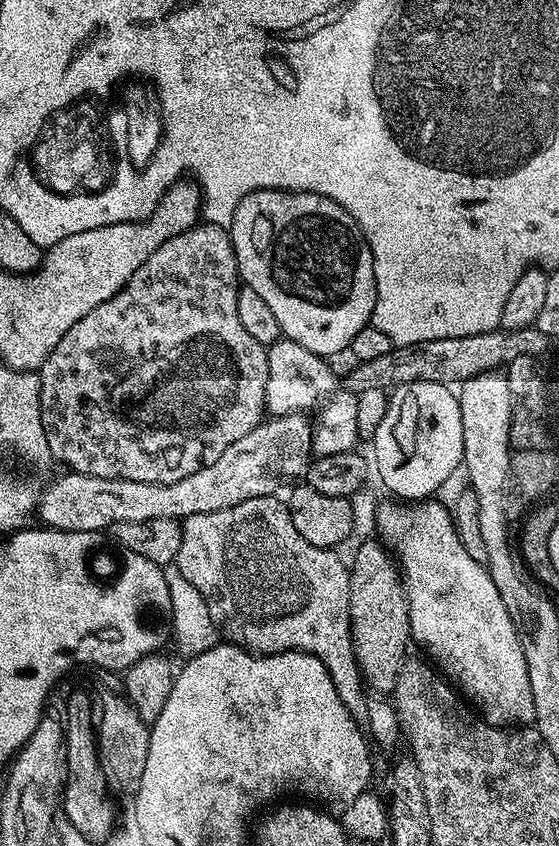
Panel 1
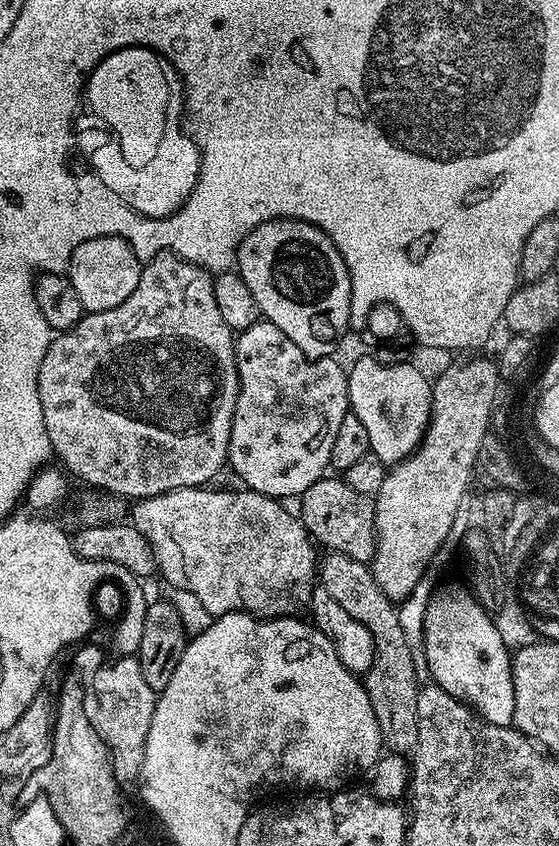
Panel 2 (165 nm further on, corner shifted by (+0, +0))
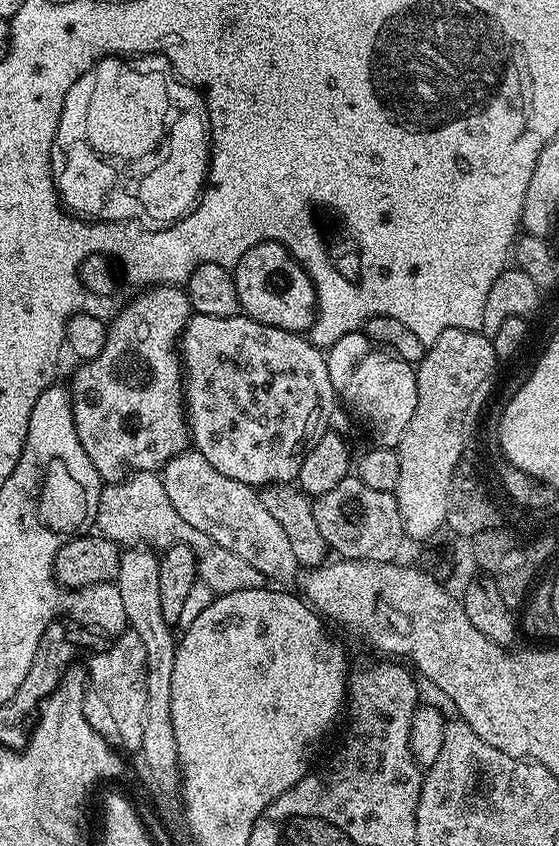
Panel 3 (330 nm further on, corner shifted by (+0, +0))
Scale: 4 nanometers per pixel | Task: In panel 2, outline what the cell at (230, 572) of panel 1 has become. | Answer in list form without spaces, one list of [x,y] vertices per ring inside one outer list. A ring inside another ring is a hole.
[[[201,486],[198,488],[171,488],[169,492],[163,492],[157,496],[147,496],[144,500],[135,501],[131,506],[132,516],[130,523],[144,535],[146,542],[150,542],[150,546],[156,555],[156,566],[159,575],[164,575],[169,580],[172,588],[181,588],[182,590],[190,590],[190,594],[200,599],[202,606],[206,606],[206,610],[210,610],[213,618],[224,616],[227,612],[248,612],[252,616],[258,616],[266,620],[273,620],[275,616],[296,616],[303,613],[309,607],[311,602],[311,594],[314,585],[318,580],[318,551],[317,545],[314,543],[308,531],[304,528],[303,520],[292,516],[283,508],[279,499],[271,496],[263,496],[251,490],[239,490],[240,492],[215,492],[212,486]]]

